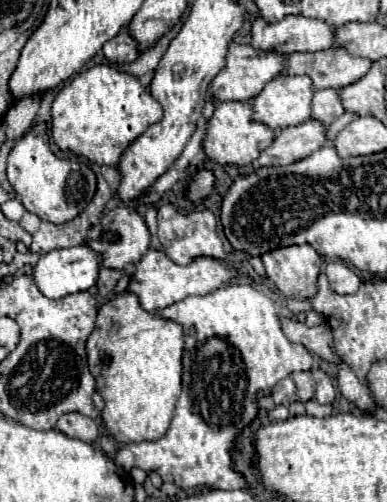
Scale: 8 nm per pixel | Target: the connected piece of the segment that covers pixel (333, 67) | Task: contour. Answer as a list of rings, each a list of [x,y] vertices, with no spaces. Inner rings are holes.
[[[332,46],[320,52],[294,52],[286,58],[286,74],[304,74],[312,80],[314,90],[344,88],[360,80],[370,70],[370,60],[352,58],[346,50]]]

